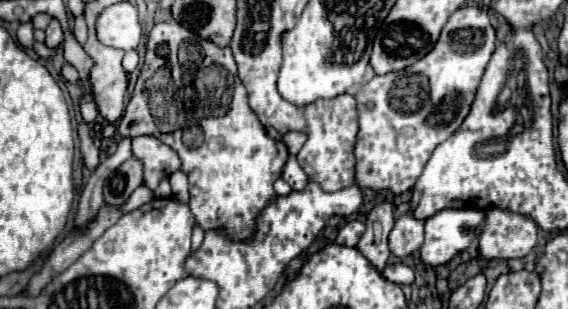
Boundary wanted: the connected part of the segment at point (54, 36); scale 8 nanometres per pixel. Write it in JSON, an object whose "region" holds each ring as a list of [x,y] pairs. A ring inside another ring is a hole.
{"region":[[[52,18],[52,22],[46,28],[46,46],[48,48],[58,48],[64,40],[64,32],[60,28],[60,22],[56,18]]]}

